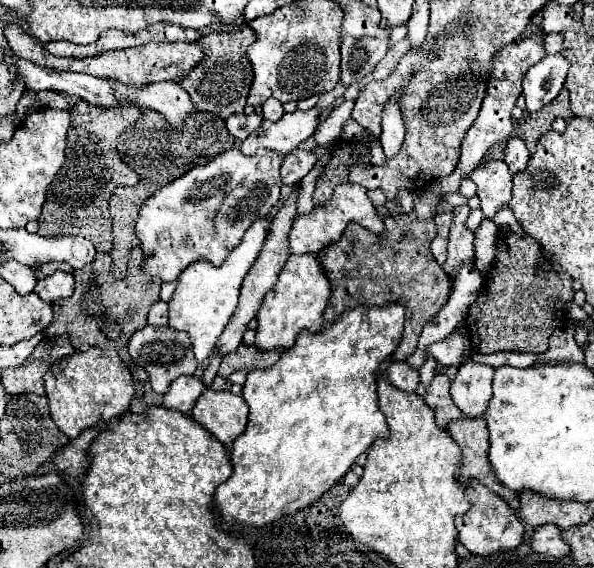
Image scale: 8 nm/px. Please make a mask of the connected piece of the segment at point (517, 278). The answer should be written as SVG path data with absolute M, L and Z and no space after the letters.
M509 231L499 237L485 287L467 313L473 347L479 353L521 351L539 355L547 351L551 333L565 327L565 307L573 301L573 279L565 273L559 273L559 279L535 279L535 263L539 257L541 247L531 235Z

